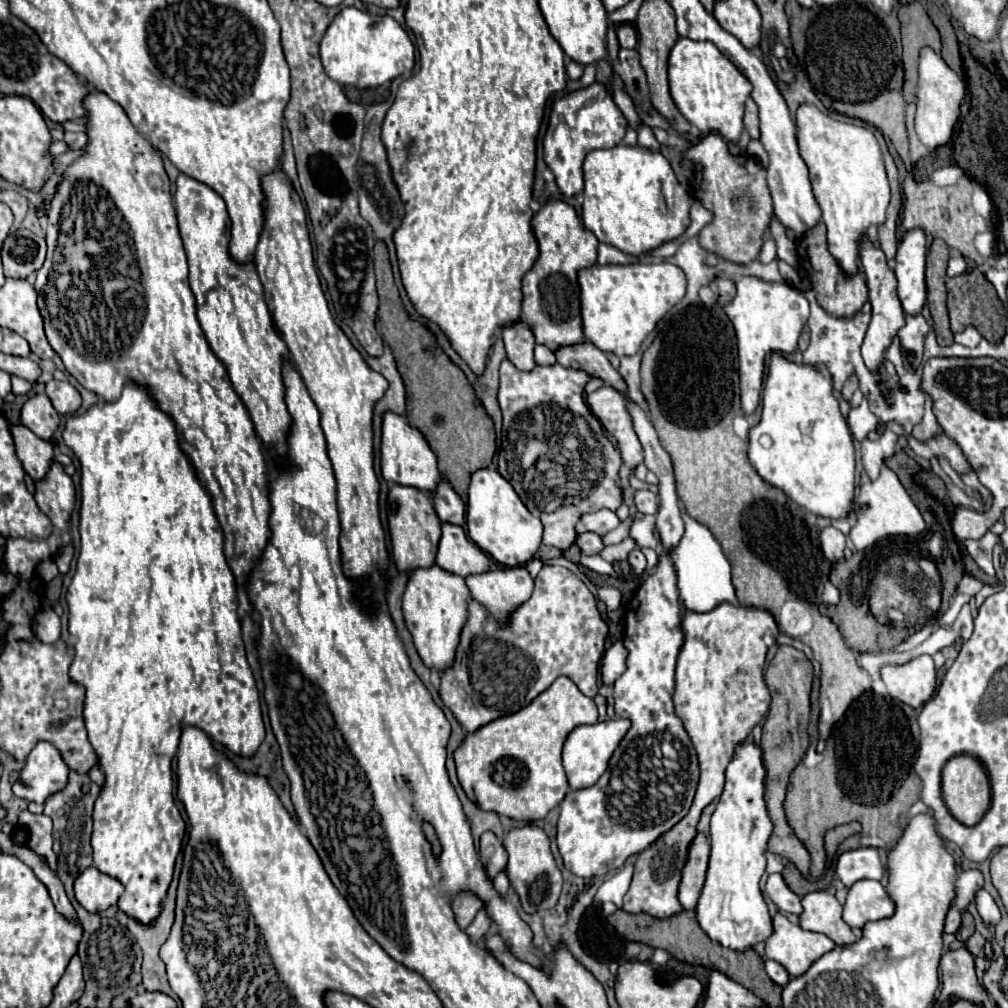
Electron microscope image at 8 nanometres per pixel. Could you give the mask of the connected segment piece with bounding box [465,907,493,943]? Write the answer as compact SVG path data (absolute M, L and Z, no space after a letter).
M485 907L477 913L477 917L473 919L473 923L465 929L465 933L469 935L469 939L473 939L473 943L481 943L481 937L491 929L493 925L493 919L489 919Z

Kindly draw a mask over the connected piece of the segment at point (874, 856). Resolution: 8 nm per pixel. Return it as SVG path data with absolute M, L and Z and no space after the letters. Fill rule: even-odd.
M859 847L841 853L837 861L837 877L845 887L851 887L859 879L875 879L883 877L885 869L881 865L879 853L875 847Z

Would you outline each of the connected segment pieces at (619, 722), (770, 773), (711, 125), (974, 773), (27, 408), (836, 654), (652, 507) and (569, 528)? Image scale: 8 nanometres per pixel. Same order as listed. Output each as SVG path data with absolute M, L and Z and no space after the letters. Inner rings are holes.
M617 717L617 719L601 721L595 725L579 725L567 735L565 745L563 745L563 767L565 767L571 789L583 789L583 787L591 787L597 783L597 779L607 769L609 757L613 755L619 741L627 733L629 725L631 725L629 719Z
M781 645L769 663L769 669L765 671L765 683L771 691L771 707L767 721L763 725L763 737L761 737L761 749L763 749L763 763L767 769L765 779L765 803L769 817L775 825L773 835L769 839L769 851L777 853L797 865L797 869L803 873L803 877L809 879L809 853L803 847L803 843L795 837L793 829L789 827L785 813L783 813L783 799L789 783L791 771L799 765L799 761L805 757L809 741L807 741L807 727L803 725L803 713L807 713L809 723L809 705L803 703L809 699L811 693L811 679L813 679L813 665L805 657L805 653L793 649L791 645Z
M681 37L669 55L671 97L685 119L701 133L717 131L727 141L737 141L743 131L743 107L753 85L749 79L709 41Z
M959 755L947 761L943 767L943 799L949 807L951 815L961 821L963 825L975 825L981 821L985 811L989 809L991 791L989 791L989 779L983 769L983 765L969 755Z
M45 393L29 397L21 409L21 423L41 439L51 439L59 427L59 413Z
M817 613L811 633L807 633L801 639L803 639L803 643L807 643L813 649L813 655L821 663L821 669L823 669L823 675L821 675L821 697L819 697L819 705L821 705L819 733L821 733L821 739L819 739L819 745L817 745L817 749L823 751L825 739L827 739L833 723L843 717L843 713L847 711L847 707L851 705L851 701L857 695L861 695L863 691L867 691L871 687L871 679L869 679L869 673L863 667L857 665L855 653L845 645L837 625L829 617L823 617L821 613Z
M637 491L635 493L635 507L643 515L655 515L659 507L659 497L651 491Z
M505 359L499 377L499 405L503 411L499 473L513 485L517 495L521 495L529 511L541 519L545 527L543 543L565 551L575 541L575 525L581 515L599 509L617 511L623 503L623 489L617 485L621 455L584 398L585 385L591 375L581 369L567 369L559 363L519 371ZM575 411L581 411L581 435L569 433Z

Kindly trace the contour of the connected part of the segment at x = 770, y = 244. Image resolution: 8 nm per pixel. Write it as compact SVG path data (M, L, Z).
M769 237L769 239L765 241L765 245L763 245L763 249L761 249L761 255L759 255L759 259L761 259L763 263L769 263L769 261L773 261L773 259L775 259L775 249L777 249L777 245L775 245L775 239L773 239L773 237Z

